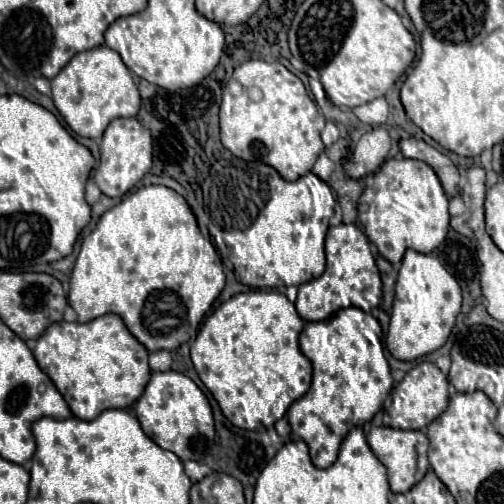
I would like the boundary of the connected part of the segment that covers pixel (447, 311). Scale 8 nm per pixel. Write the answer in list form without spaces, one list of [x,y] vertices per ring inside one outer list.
[[[408,249],[402,259],[396,281],[396,297],[390,313],[390,329],[386,337],[388,351],[402,361],[414,361],[436,349],[440,349],[460,313],[462,289],[458,281],[444,269],[444,265],[432,257]]]

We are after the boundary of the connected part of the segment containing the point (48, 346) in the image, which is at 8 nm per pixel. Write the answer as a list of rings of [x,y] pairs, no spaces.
[[[108,313],[88,323],[52,323],[34,347],[40,369],[54,381],[78,419],[96,419],[106,409],[124,409],[136,403],[148,379],[148,351],[128,331],[120,315]]]

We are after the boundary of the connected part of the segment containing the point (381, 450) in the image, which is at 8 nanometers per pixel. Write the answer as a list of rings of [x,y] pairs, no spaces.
[[[372,427],[368,431],[368,445],[388,471],[390,489],[394,493],[410,491],[428,471],[428,437],[422,431],[402,431],[392,427]]]

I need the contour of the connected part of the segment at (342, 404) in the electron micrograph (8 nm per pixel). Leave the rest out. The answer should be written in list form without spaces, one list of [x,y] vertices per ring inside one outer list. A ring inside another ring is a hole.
[[[357,307],[340,309],[326,321],[306,323],[300,335],[300,349],[314,365],[314,377],[308,393],[290,405],[288,421],[292,433],[308,443],[312,463],[324,469],[336,461],[340,443],[350,429],[364,425],[380,411],[392,390],[393,379],[384,357],[379,321]]]

